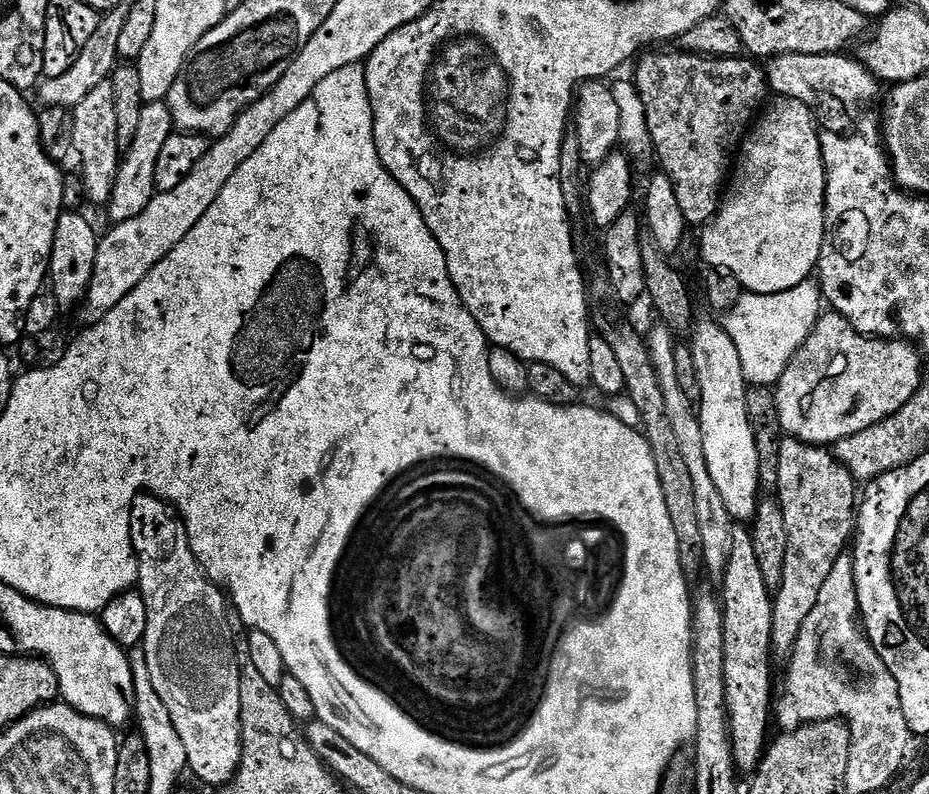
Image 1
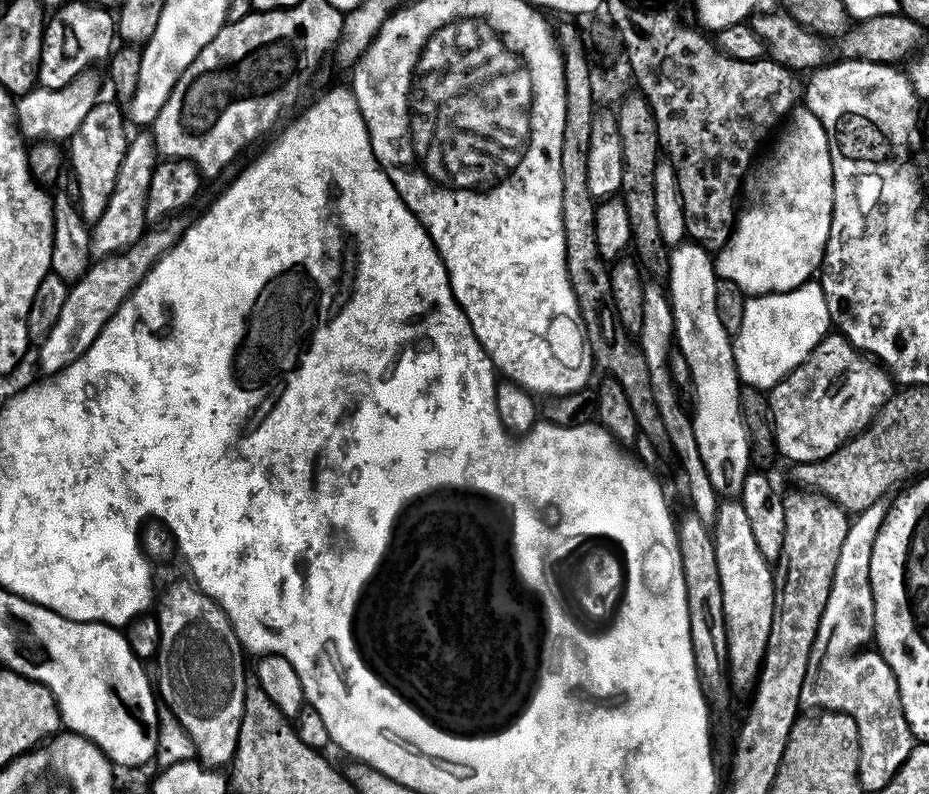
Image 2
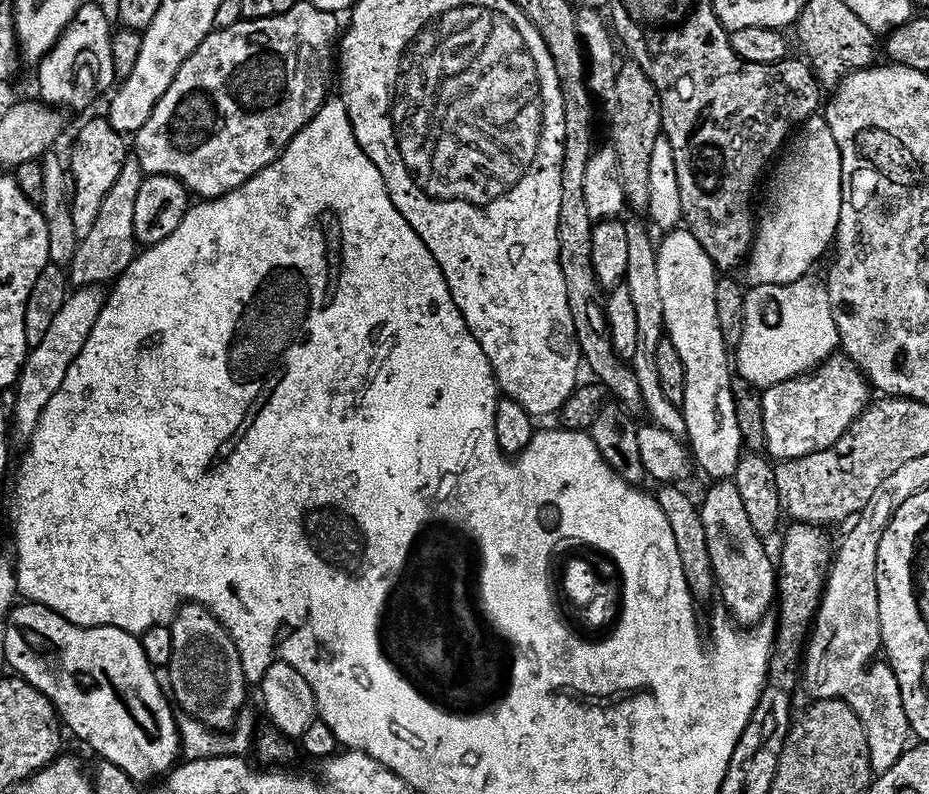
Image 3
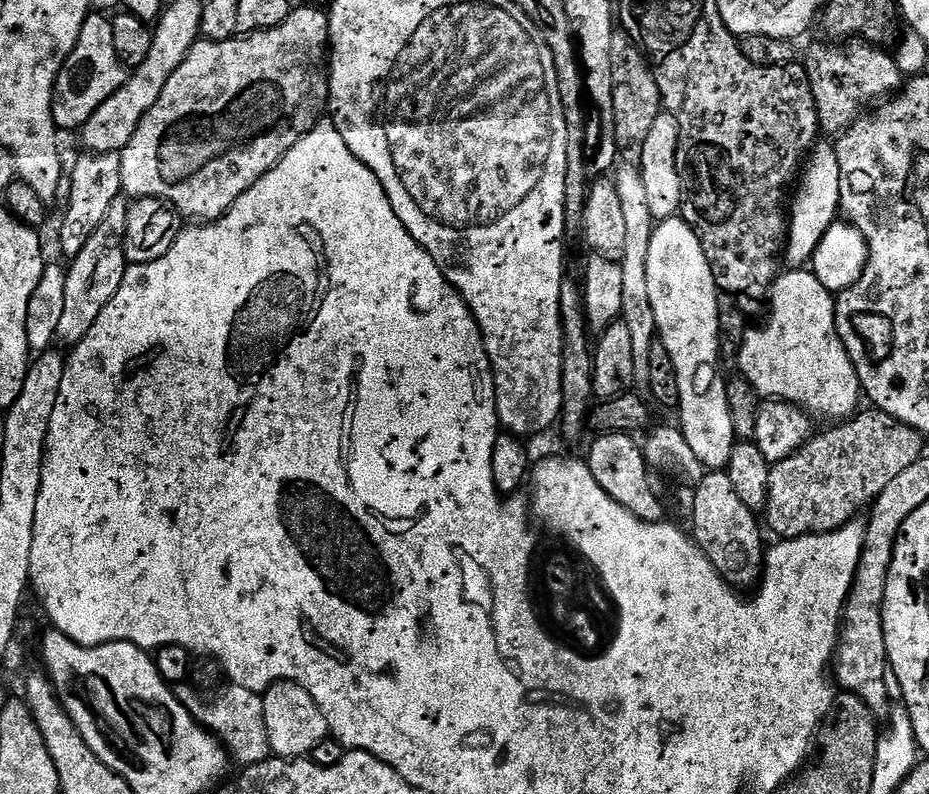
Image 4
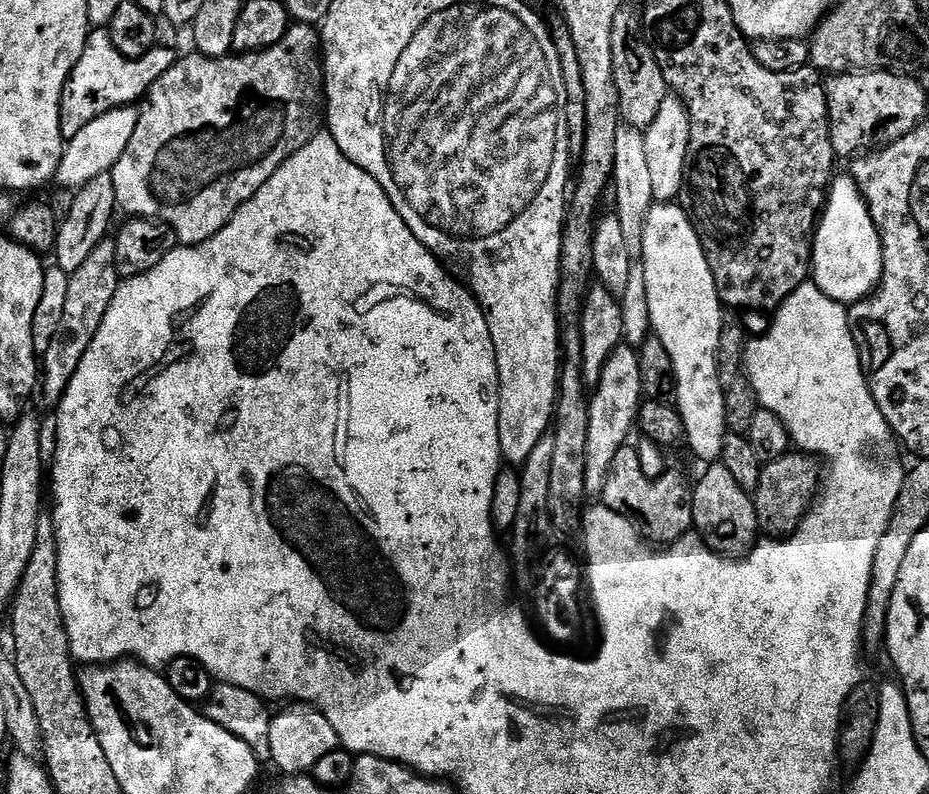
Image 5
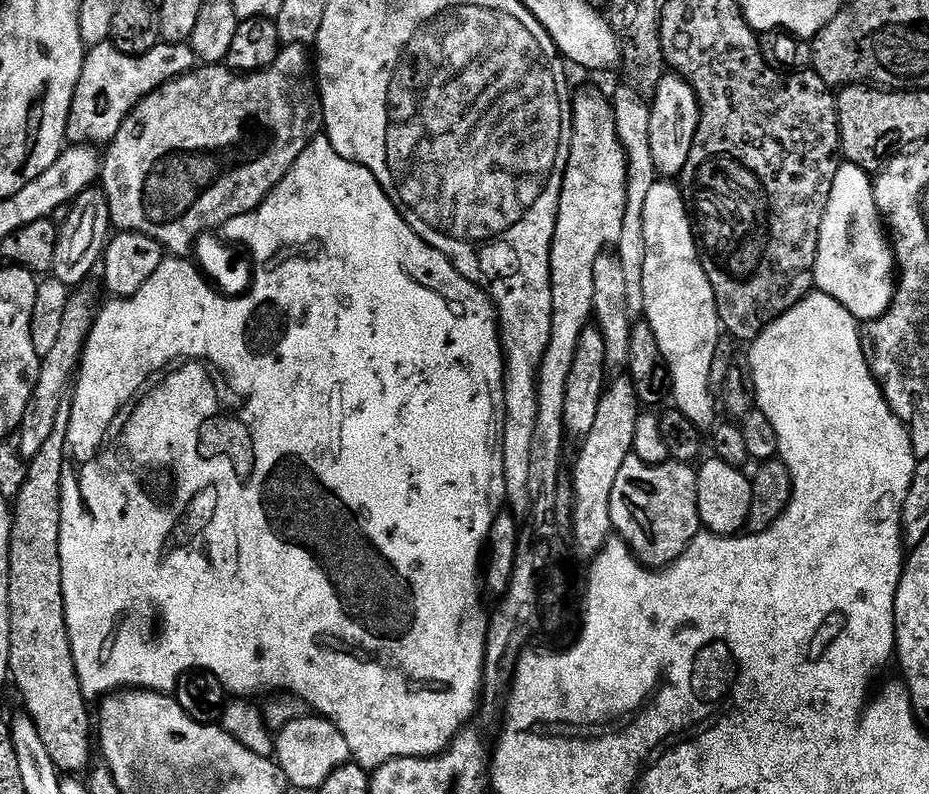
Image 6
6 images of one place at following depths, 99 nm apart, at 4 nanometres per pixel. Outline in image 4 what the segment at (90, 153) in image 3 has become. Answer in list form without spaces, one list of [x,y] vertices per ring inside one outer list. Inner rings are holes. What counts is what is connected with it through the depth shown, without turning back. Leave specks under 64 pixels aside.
[[[93,152],[83,154],[72,168],[72,185],[68,188],[68,209],[64,212],[64,225],[60,228],[60,248],[68,258],[78,254],[82,246],[98,230],[98,222],[106,218],[110,202],[121,199],[122,166],[118,152]]]

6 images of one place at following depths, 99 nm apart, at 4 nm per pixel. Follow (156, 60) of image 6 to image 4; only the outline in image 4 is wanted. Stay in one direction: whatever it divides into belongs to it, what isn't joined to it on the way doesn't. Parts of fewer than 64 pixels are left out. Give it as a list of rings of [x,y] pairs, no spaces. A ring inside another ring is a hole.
[[[104,14],[88,15],[84,19],[74,50],[68,55],[58,74],[52,93],[52,117],[57,129],[83,129],[94,110],[98,110],[98,106],[102,106],[106,98],[113,96],[128,80],[129,75],[129,69],[124,67],[118,54],[114,54],[114,30],[111,19]]]

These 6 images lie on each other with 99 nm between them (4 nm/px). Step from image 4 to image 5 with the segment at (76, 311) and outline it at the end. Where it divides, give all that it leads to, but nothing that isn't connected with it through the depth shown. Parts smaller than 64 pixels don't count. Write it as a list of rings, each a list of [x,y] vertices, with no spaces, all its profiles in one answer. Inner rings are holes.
[[[112,238],[94,246],[90,258],[69,275],[65,313],[42,356],[42,371],[38,376],[39,395],[44,395],[45,402],[51,406],[59,405],[66,394],[66,386],[70,386],[70,378],[74,378],[86,350],[90,350],[90,342],[94,342],[94,334],[98,334],[98,326],[102,326],[102,318],[106,318],[106,310],[110,310],[110,302],[114,302],[114,294],[121,283],[122,277],[116,269],[116,241]]]

